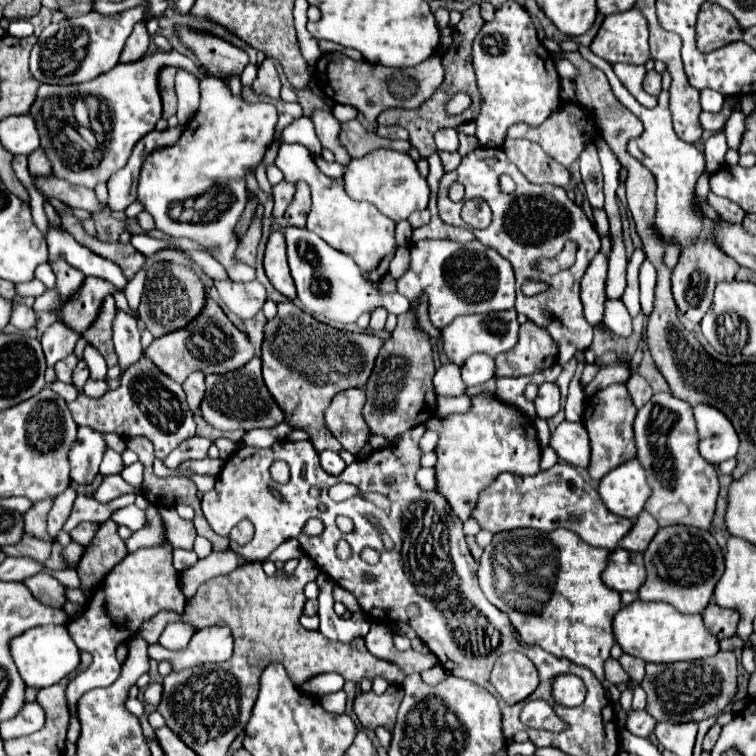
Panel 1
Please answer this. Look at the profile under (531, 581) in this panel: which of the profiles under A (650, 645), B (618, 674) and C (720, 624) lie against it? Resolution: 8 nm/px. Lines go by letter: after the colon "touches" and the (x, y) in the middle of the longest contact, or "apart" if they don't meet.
A: touches (611, 625)
B: touches (604, 674)
C: apart

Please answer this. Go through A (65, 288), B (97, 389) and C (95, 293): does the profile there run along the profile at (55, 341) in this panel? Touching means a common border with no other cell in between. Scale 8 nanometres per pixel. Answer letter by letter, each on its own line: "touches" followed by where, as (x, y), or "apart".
A: apart
B: apart
C: touches (67, 327)

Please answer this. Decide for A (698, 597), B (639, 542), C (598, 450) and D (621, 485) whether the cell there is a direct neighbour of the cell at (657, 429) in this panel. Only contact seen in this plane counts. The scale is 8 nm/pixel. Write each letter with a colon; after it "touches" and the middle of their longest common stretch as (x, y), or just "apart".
A: touches (686, 525)
B: touches (652, 516)
C: touches (633, 434)
D: touches (646, 481)

